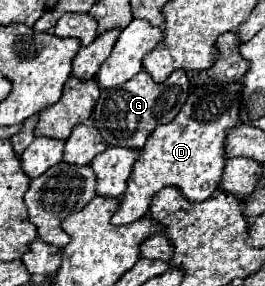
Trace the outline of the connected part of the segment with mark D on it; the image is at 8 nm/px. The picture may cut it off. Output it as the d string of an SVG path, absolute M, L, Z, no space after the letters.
M223 83L223 87L193 91L171 123L155 127L133 165L127 189L111 217L113 225L129 225L145 217L151 197L169 185L181 189L181 195L191 203L201 203L217 191L219 175L223 175L225 167L225 131L239 125L239 91L241 83Z

